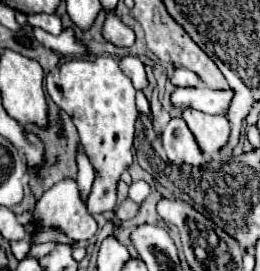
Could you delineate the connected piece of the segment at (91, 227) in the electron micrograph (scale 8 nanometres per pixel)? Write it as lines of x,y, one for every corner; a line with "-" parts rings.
64,179
46,191
38,201
38,215
42,215
42,223
58,223
76,241
88,241
96,235
96,221
80,197
76,179

